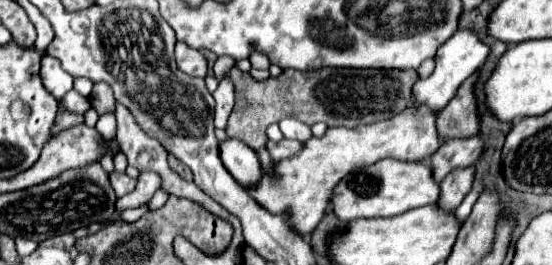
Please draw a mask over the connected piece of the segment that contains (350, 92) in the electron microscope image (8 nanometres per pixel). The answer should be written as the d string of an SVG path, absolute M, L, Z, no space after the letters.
M233 66L229 70L231 80L235 82L235 108L229 116L227 122L227 136L229 138L237 138L241 142L245 142L247 146L251 146L259 158L261 164L267 168L271 162L269 152L265 150L265 142L267 142L267 126L273 122L281 122L283 118L299 118L301 122L307 124L315 124L315 122L325 122L329 126L361 126L361 124L373 124L373 122L381 122L381 120L389 120L397 114L401 114L407 106L409 106L409 92L411 86L417 82L419 74L417 70L349 70L349 68L321 68L315 72L299 72L299 70L285 70L281 78L269 78L265 82L257 82L255 78L251 78L251 74L243 74L237 66Z

